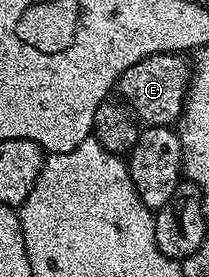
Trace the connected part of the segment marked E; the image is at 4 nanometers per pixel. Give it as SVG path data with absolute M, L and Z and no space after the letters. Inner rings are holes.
M163 53L149 55L144 61L136 61L132 69L124 69L116 88L121 102L130 108L139 124L147 127L168 127L177 124L186 107L186 92L190 90L192 67L181 54Z

